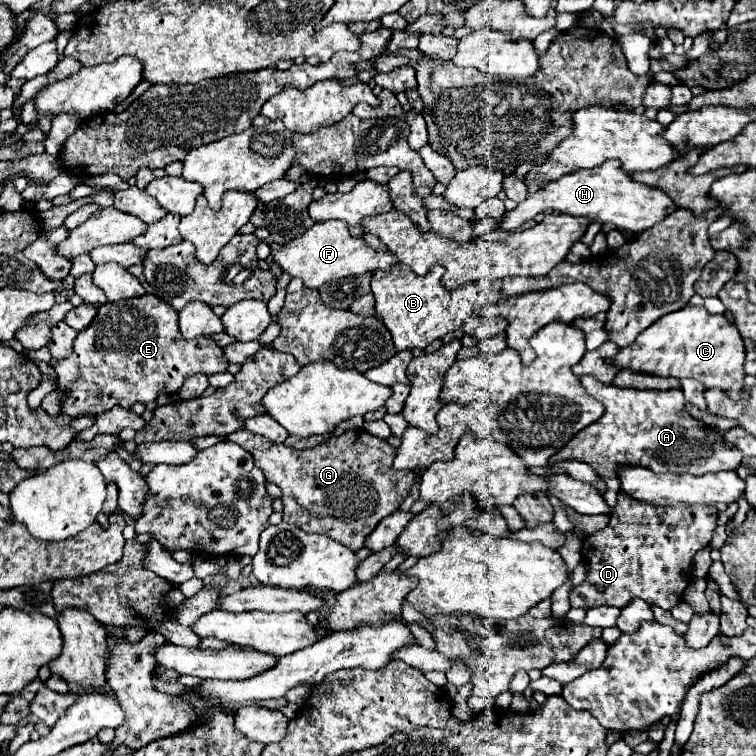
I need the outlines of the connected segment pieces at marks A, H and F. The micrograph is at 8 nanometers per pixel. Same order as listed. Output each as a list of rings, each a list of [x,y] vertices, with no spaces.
[[[581,377],[581,385],[591,397],[603,403],[605,413],[599,421],[589,425],[589,429],[577,433],[577,437],[573,437],[551,461],[579,459],[593,465],[593,469],[605,477],[607,489],[603,497],[609,505],[615,505],[619,493],[619,467],[615,465],[637,465],[663,473],[705,475],[711,471],[737,469],[743,459],[739,451],[725,449],[721,445],[721,433],[715,435],[713,429],[695,421],[685,411],[681,389],[669,389],[665,393],[619,389],[613,385],[603,385],[593,377]]]
[[[605,161],[599,167],[581,169],[577,173],[561,177],[559,181],[543,185],[543,189],[539,189],[535,195],[519,203],[513,211],[507,211],[505,219],[497,223],[495,231],[513,231],[521,227],[527,221],[527,207],[533,207],[533,211],[537,213],[563,213],[573,217],[589,217],[591,221],[611,223],[619,231],[631,231],[631,233],[641,233],[653,227],[657,221],[661,221],[665,215],[677,209],[667,193],[663,193],[657,187],[633,181],[617,161]]]
[[[323,221],[315,223],[311,229],[303,233],[303,237],[297,237],[285,245],[271,243],[271,257],[273,261],[283,269],[289,277],[303,279],[305,287],[319,289],[325,283],[349,277],[349,275],[361,275],[365,271],[375,269],[389,269],[397,263],[397,259],[391,253],[375,251],[371,249],[361,237],[351,237],[345,221]]]

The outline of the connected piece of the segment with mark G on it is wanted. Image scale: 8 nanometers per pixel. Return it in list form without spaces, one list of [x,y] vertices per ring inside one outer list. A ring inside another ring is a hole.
[[[245,429],[231,433],[227,439],[247,449],[255,459],[255,465],[265,473],[265,479],[271,483],[277,483],[283,489],[283,505],[285,505],[283,521],[293,523],[307,533],[329,535],[333,541],[353,551],[359,551],[363,547],[365,537],[377,527],[377,523],[383,517],[399,509],[399,505],[405,501],[405,497],[411,493],[415,485],[413,471],[393,471],[391,465],[393,465],[395,449],[385,439],[373,437],[365,433],[363,429],[351,429],[343,433],[341,437],[333,437],[323,445],[317,445],[313,449],[303,449],[303,451],[295,451],[287,445],[269,443],[265,437],[245,431]]]

